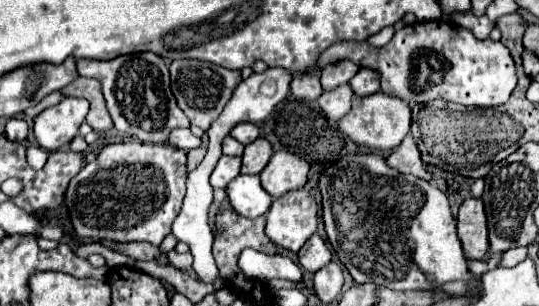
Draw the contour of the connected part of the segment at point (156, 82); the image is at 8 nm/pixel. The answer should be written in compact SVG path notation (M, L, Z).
M145 51L139 55L121 55L111 61L85 59L77 61L77 69L81 77L93 77L101 83L115 129L135 135L145 143L167 143L173 129L189 127L189 119L169 89L169 69L159 55Z

